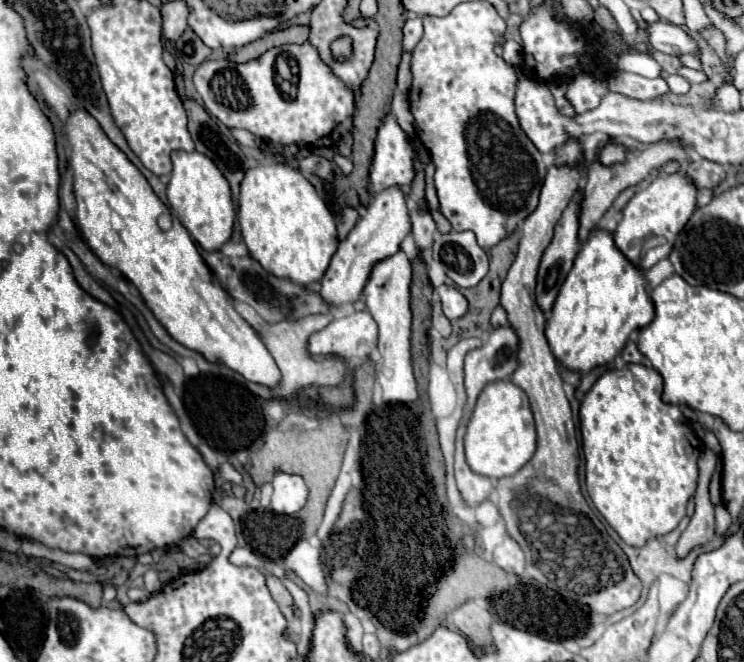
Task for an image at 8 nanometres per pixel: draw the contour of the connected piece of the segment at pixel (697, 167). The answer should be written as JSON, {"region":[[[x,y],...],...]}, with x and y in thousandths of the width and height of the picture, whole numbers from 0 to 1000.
{"region":[[[935,237],[930,246],[925,246],[919,252],[919,264],[938,282],[952,282],[952,285],[960,285],[962,279],[968,279],[973,270],[976,270],[976,258],[968,246],[960,246],[960,243],[952,243],[952,240],[944,240],[944,237]]]}

